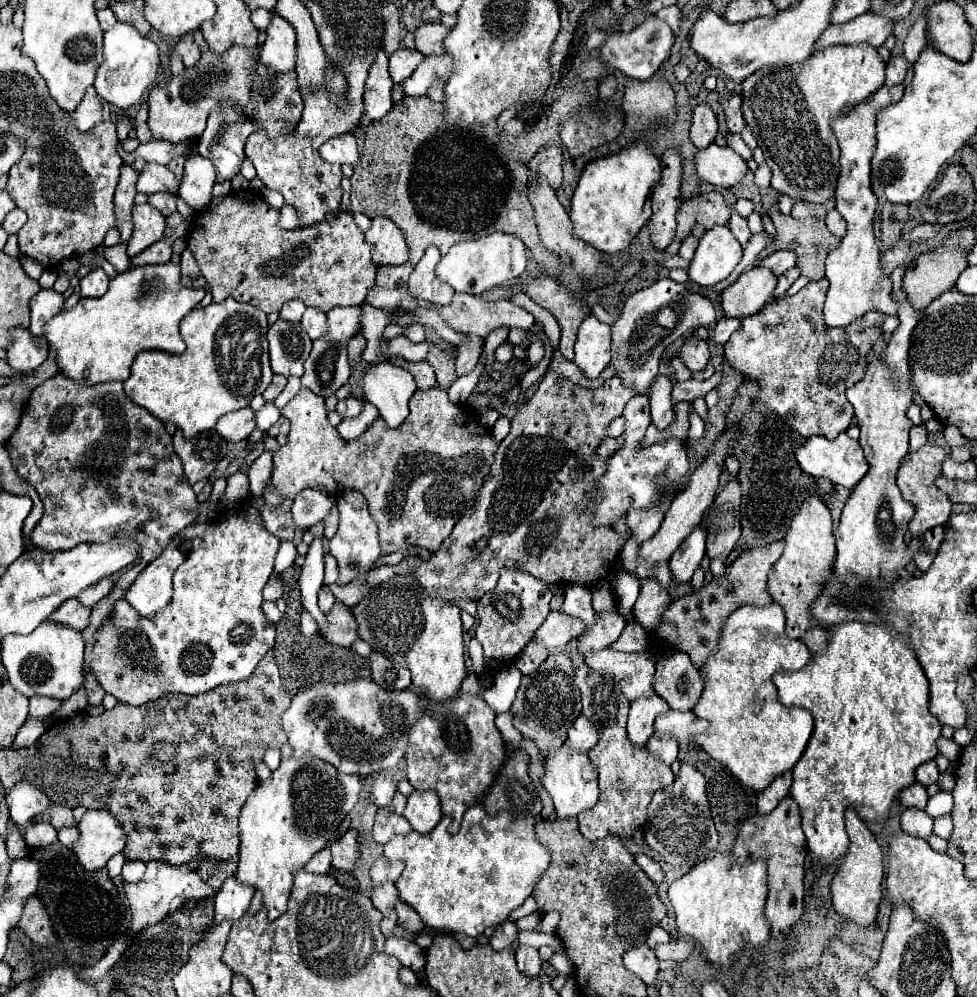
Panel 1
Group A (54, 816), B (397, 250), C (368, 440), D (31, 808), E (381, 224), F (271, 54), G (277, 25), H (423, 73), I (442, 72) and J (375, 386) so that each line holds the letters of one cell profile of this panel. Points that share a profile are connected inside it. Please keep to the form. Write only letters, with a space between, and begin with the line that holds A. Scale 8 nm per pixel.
A
B E
C
D
F G
H I
J

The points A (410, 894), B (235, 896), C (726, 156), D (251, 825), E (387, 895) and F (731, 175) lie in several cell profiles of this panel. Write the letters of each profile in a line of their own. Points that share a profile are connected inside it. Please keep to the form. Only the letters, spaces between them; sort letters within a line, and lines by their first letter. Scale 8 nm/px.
A
B
C F
D
E

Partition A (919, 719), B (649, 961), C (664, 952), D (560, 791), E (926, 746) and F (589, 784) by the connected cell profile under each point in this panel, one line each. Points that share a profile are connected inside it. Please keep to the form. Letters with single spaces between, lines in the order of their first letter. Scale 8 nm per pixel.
A E
B
C
D F

